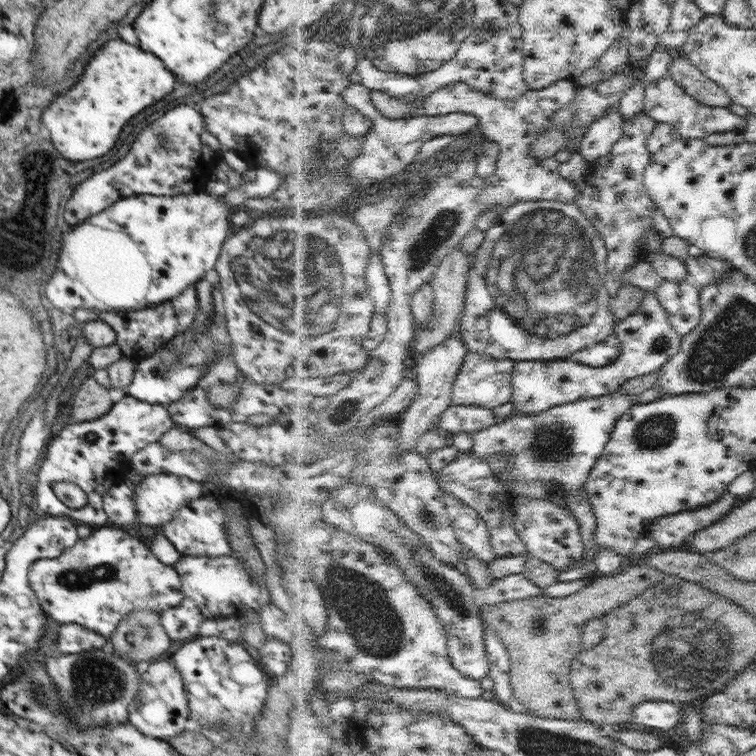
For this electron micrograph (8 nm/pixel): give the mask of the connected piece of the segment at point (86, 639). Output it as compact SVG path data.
M60 624L57 649L66 654L80 654L87 650L108 647L108 638L81 624Z

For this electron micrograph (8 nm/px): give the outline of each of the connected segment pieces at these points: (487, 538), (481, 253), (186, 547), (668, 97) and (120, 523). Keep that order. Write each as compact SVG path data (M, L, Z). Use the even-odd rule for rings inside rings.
M445 491L445 501L454 520L457 535L465 547L470 547L478 558L492 564L498 557L486 520L476 508L461 501L455 494Z
M557 200L522 201L502 211L497 223L487 232L484 244L476 251L470 271L467 309L461 320L463 339L472 352L486 353L497 359L524 360L556 360L574 356L575 352L593 347L616 330L618 321L611 305L607 278L609 275L609 248L601 232L593 221L586 216L578 203Z
M201 496L191 500L179 508L178 516L174 520L163 526L163 534L182 555L219 557L231 554L225 507L224 503L221 504L216 498L207 499Z
M672 74L666 75L659 81L652 81L647 86L646 97L647 109L650 116L653 116L659 123L667 122L676 126L684 138L703 139L716 132L737 131L742 126L742 120L738 118L738 113L732 107L717 107L699 101L692 96ZM740 120L740 122L738 122ZM740 124L740 126L738 126Z
M124 483L114 486L108 494L104 495L103 509L107 514L109 523L117 525L118 528L135 525L143 528L138 521L135 495L132 488Z

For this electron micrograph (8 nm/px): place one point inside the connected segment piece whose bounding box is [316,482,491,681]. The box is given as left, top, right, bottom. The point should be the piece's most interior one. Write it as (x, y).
(357, 508)

